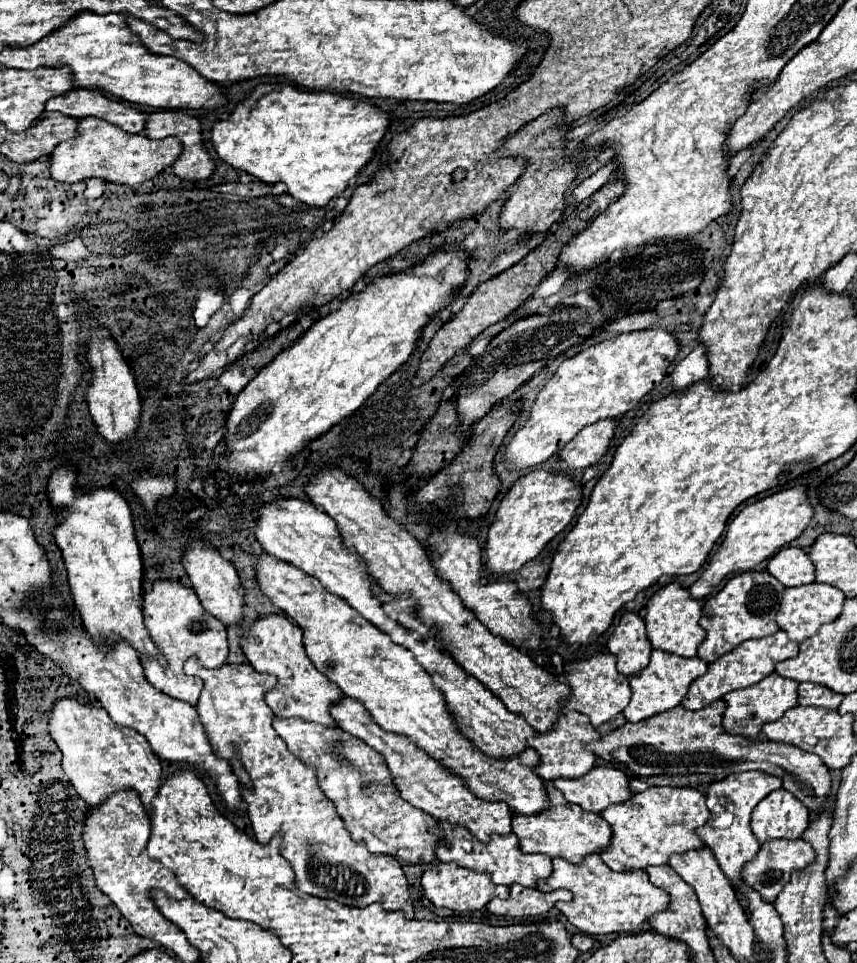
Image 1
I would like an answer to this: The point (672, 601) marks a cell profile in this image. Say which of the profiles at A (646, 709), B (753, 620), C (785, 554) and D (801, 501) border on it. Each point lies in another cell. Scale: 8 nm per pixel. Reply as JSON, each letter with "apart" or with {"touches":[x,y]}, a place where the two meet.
{"A":{"touches":[674,654]},"B":{"touches":[702,627]},"C":"apart","D":{"touches":[692,596]}}

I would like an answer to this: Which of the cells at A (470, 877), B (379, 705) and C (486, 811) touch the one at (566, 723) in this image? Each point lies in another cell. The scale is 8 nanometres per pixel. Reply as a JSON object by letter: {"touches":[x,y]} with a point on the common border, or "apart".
{"A":"apart","B":{"touches":[538,764]},"C":"apart"}

